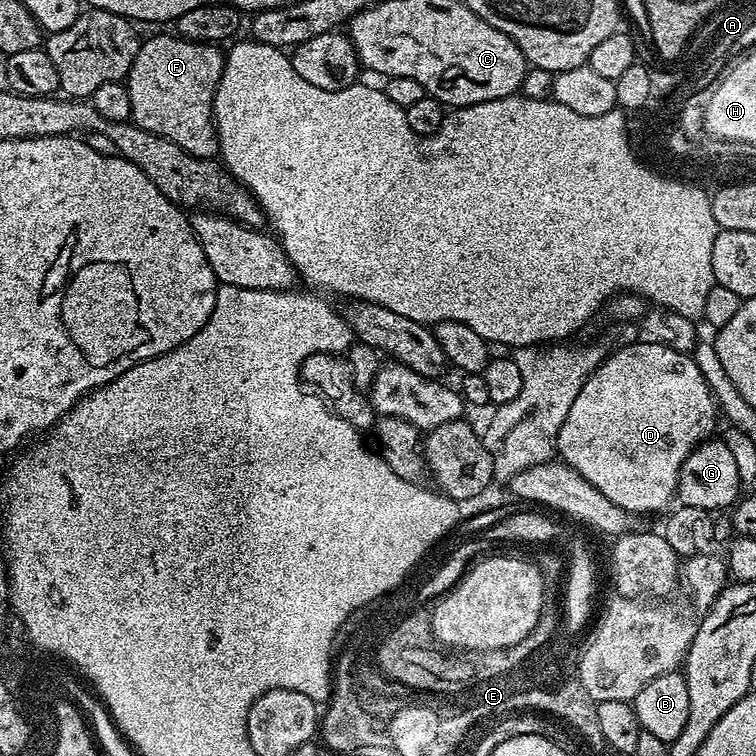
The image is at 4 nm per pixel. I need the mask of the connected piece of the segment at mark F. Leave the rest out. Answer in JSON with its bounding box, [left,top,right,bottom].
[126,34,224,160]

